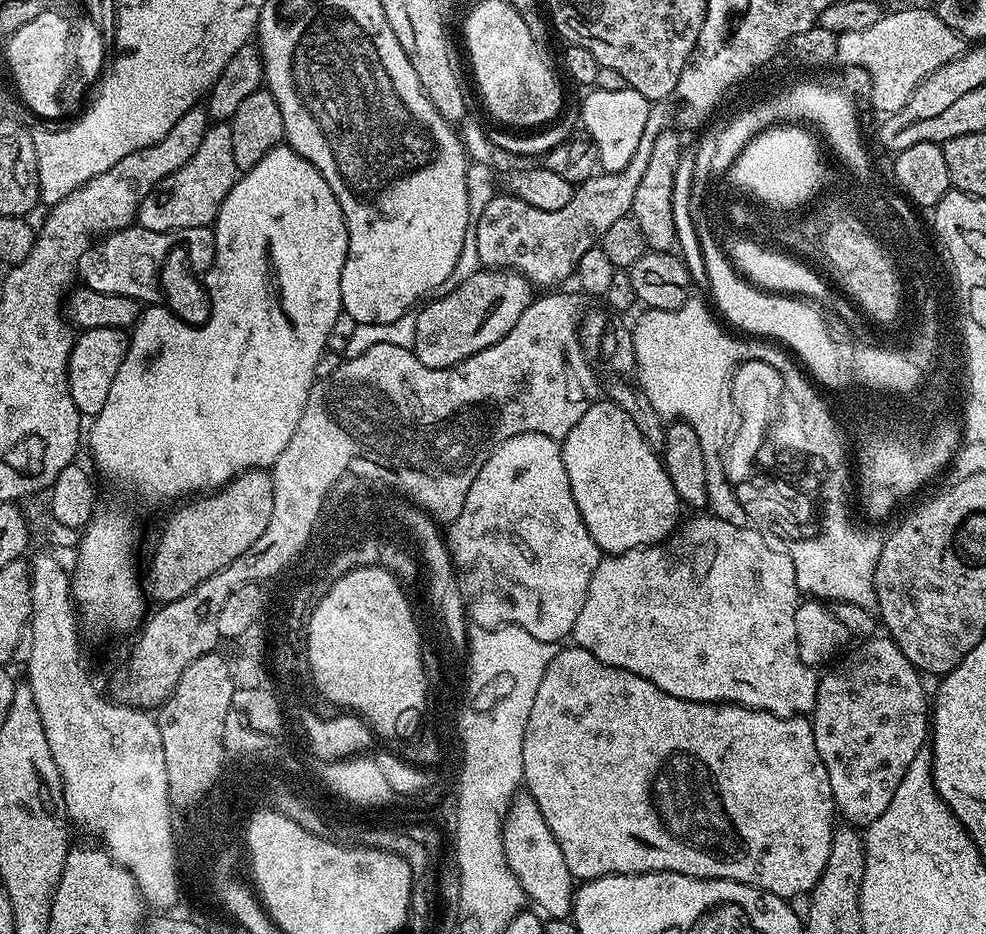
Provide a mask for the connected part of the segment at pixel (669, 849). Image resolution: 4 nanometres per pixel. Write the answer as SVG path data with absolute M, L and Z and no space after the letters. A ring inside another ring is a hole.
M561 647L546 666L546 674L542 674L542 682L538 682L538 694L534 694L534 706L530 706L530 718L526 722L526 730L524 731L522 762L524 763L523 783L526 785L527 795L532 796L538 810L542 810L542 818L546 818L546 826L550 826L554 838L560 843L566 866L572 871L573 877L579 878L581 881L595 880L598 876L610 876L613 874L677 872L683 876L691 876L698 880L737 880L739 884L749 884L751 888L759 888L761 892L766 892L769 896L792 898L788 896L800 896L803 892L804 895L811 893L812 888L818 882L818 878L824 872L826 862L830 858L832 836L838 827L836 803L834 802L834 794L830 790L830 774L826 774L826 766L818 754L811 719L804 716L775 716L757 708L744 708L740 704L703 704L702 702L690 702L682 698L674 698L674 694L666 694L666 690L658 690L658 686L654 686L654 682L646 682L646 678L642 678L638 674L630 674L621 668L603 664L594 654L590 654L590 650L585 648Z

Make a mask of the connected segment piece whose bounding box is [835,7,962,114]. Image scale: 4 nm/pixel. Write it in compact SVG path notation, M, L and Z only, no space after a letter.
M931 7L928 8L900 8L897 12L881 15L874 26L867 30L850 30L837 35L837 52L835 59L842 62L848 68L861 68L868 75L868 80L872 83L872 104L883 114L900 112L902 106L914 94L914 90L926 77L934 70L946 66L959 56L962 51L962 41L942 18L938 18Z

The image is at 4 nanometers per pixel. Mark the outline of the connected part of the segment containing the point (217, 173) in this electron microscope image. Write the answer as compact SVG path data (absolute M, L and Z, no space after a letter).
M216 122L202 138L194 158L178 170L174 170L140 203L139 227L159 232L180 232L183 228L207 228L213 223L230 190L238 179L234 162L234 138L232 125Z

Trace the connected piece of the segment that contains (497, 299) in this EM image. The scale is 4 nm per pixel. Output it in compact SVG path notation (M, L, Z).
M481 270L470 278L461 279L458 284L457 288L449 287L440 294L445 296L437 295L428 302L433 304L425 303L415 313L417 333L413 349L422 366L454 368L463 360L494 346L514 330L514 322L522 318L534 299L533 285L526 277L511 270Z

